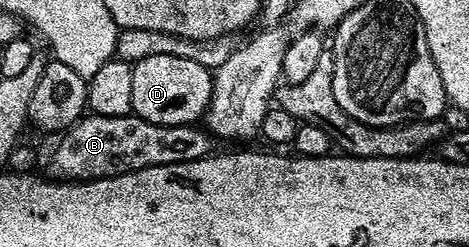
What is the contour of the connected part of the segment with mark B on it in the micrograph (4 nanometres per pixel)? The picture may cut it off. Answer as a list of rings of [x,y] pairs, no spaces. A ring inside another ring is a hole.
[[[84,115],[75,121],[58,137],[59,145],[51,156],[52,177],[63,182],[82,182],[96,180],[102,176],[120,176],[126,172],[145,170],[149,166],[169,166],[177,162],[193,162],[212,155],[213,137],[206,127],[195,124],[178,124],[177,126],[161,126],[153,122],[145,122],[145,118],[130,116],[97,116]]]

